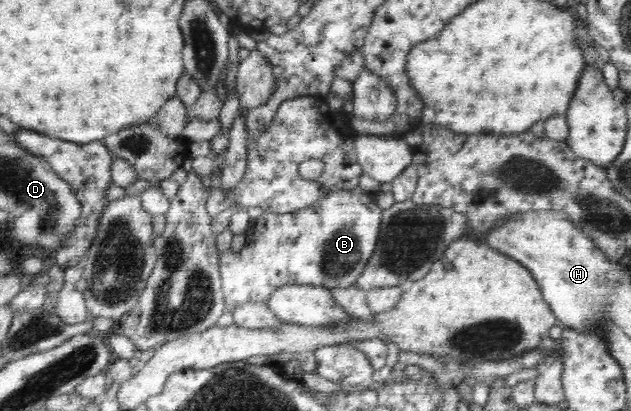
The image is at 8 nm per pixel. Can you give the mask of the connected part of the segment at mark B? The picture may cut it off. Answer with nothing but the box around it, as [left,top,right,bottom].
[219,186,383,312]

